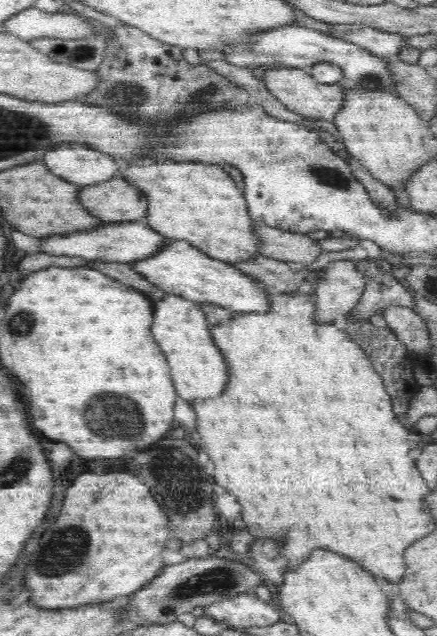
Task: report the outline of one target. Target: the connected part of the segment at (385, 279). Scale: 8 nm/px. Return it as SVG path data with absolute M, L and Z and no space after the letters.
M379 274L366 282L359 303L352 310L358 319L369 320L373 315L383 312L387 307L407 307L415 309L415 300L405 285L391 274Z

